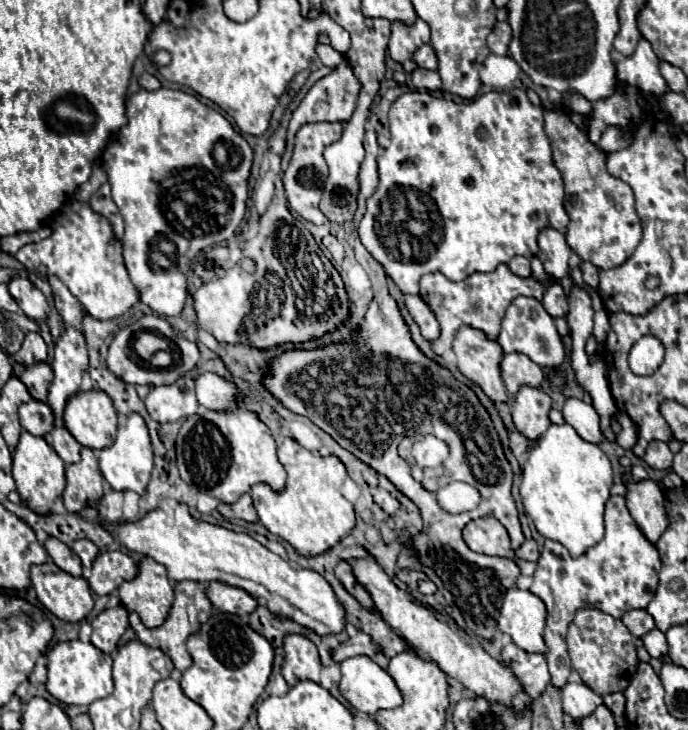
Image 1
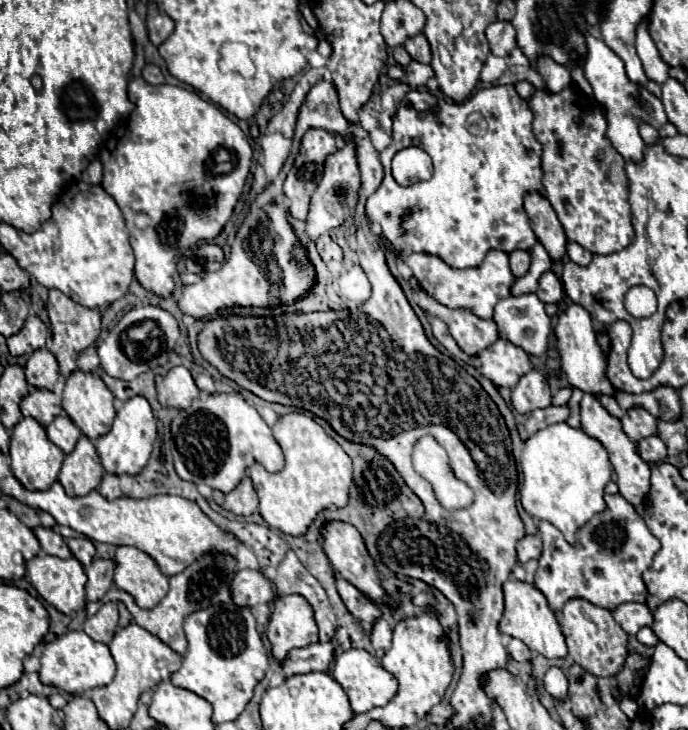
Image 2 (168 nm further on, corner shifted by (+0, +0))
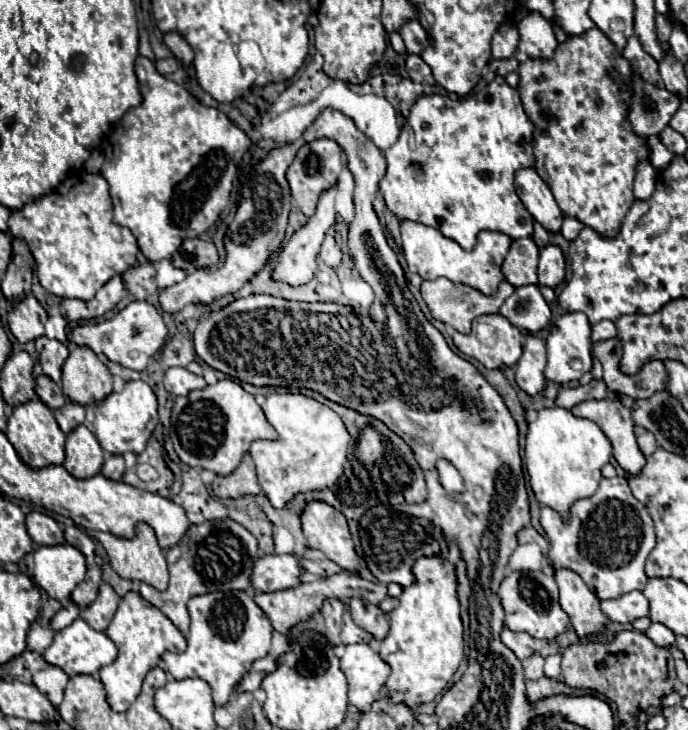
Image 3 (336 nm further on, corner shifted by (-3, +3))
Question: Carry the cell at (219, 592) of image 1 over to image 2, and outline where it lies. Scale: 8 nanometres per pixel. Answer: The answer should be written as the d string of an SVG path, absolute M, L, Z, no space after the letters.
M242 569L230 583L230 595L240 607L254 607L260 603L270 603L274 599L274 589L260 571Z

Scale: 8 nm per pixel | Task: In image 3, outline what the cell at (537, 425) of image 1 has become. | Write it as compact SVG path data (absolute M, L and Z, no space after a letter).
M525 334L523 354L517 364L515 380L521 390L525 390L529 396L541 392L547 384L547 378L543 374L547 364L547 350L543 340L539 340L535 334Z

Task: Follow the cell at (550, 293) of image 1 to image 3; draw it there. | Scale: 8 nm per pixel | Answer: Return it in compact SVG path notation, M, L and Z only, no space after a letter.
M547 244L539 258L539 284L555 288L565 278L565 256L559 246Z

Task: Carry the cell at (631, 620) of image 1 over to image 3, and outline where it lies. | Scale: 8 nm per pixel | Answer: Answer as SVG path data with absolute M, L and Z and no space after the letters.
M627 592L627 596L619 596L619 600L601 600L601 612L615 622L633 622L635 618L649 614L649 602L643 592Z

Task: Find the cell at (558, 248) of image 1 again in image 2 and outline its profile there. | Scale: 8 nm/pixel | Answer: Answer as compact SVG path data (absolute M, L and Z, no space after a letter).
M530 193L524 199L524 207L526 207L526 213L530 217L530 223L538 241L544 245L552 261L560 261L566 255L568 239L552 205L542 195Z

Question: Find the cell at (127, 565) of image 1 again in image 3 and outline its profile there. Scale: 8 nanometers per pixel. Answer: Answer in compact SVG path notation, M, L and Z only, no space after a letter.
M93 566L93 568L87 570L85 580L71 592L73 604L77 604L79 608L89 606L89 604L97 598L99 584L101 584L101 568L99 568L99 566Z

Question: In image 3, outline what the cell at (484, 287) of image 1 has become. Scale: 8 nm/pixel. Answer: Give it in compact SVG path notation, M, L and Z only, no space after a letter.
M399 220L399 228L401 228L401 242L403 242L407 266L411 272L417 272L423 280L435 280L439 276L445 276L453 282L473 286L483 294L497 292L497 286L503 280L501 264L511 246L511 238L503 236L503 232L479 232L475 248L465 250L459 244L455 244L455 240L443 236L437 228L431 226L413 220Z

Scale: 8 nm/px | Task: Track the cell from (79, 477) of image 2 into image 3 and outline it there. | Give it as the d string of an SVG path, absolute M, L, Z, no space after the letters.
M79 424L67 434L63 466L69 474L75 478L91 478L101 472L103 462L105 452L99 446L95 434L85 424Z

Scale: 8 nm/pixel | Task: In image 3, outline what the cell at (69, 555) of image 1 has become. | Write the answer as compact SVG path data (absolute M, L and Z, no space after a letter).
M31 512L25 518L27 524L27 532L33 538L33 542L37 546L53 546L53 544L65 544L63 538L63 530L59 528L59 524L41 512Z

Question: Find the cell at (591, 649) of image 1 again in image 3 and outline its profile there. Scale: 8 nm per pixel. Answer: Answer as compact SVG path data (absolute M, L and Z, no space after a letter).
M557 568L555 580L559 586L561 608L569 614L571 624L579 636L597 636L605 630L607 616L599 608L599 598L583 584L577 572Z

